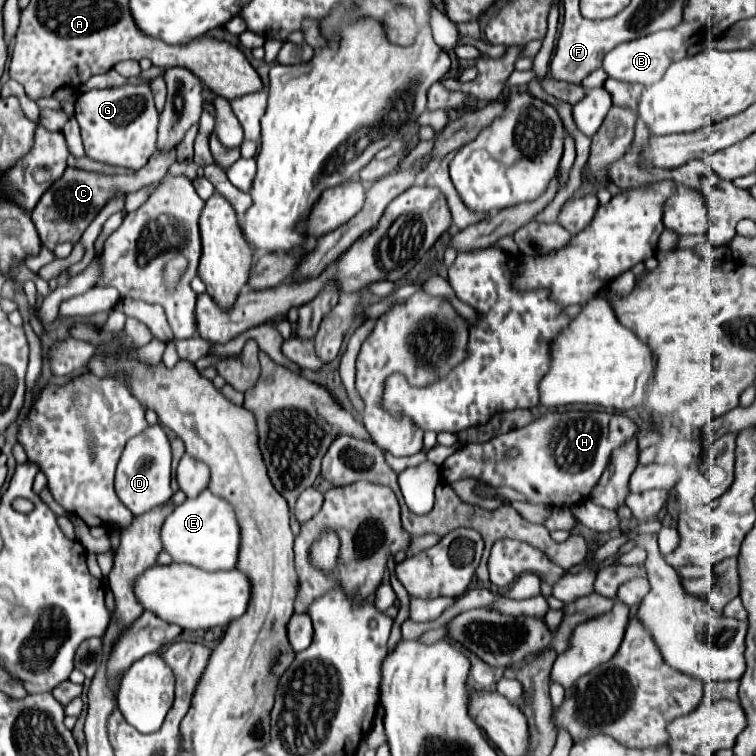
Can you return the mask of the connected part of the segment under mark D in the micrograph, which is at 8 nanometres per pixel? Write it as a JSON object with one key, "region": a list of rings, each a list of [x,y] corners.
{"region":[[[160,423],[148,427],[142,435],[136,435],[128,441],[116,467],[116,495],[132,511],[132,515],[144,515],[146,511],[160,507],[174,495],[170,487],[170,461],[170,441]]]}

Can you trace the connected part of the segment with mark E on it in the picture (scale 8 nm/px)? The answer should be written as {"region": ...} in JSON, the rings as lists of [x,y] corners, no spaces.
{"region":[[[204,489],[198,497],[186,499],[182,505],[178,505],[164,521],[162,543],[176,563],[190,563],[204,571],[234,569],[240,551],[238,519],[226,499],[214,495],[210,489]]]}

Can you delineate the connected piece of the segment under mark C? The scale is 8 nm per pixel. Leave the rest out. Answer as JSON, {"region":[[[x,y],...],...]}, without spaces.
{"region":[[[154,153],[140,171],[134,175],[102,175],[102,173],[92,173],[92,171],[82,171],[82,169],[66,169],[62,179],[54,183],[38,201],[38,205],[32,211],[32,221],[38,229],[38,235],[42,243],[54,251],[58,243],[64,241],[78,241],[86,227],[94,221],[94,217],[100,213],[100,209],[116,195],[116,191],[126,193],[126,191],[138,191],[154,181],[160,181],[166,175],[166,169],[176,161],[176,153]]]}

